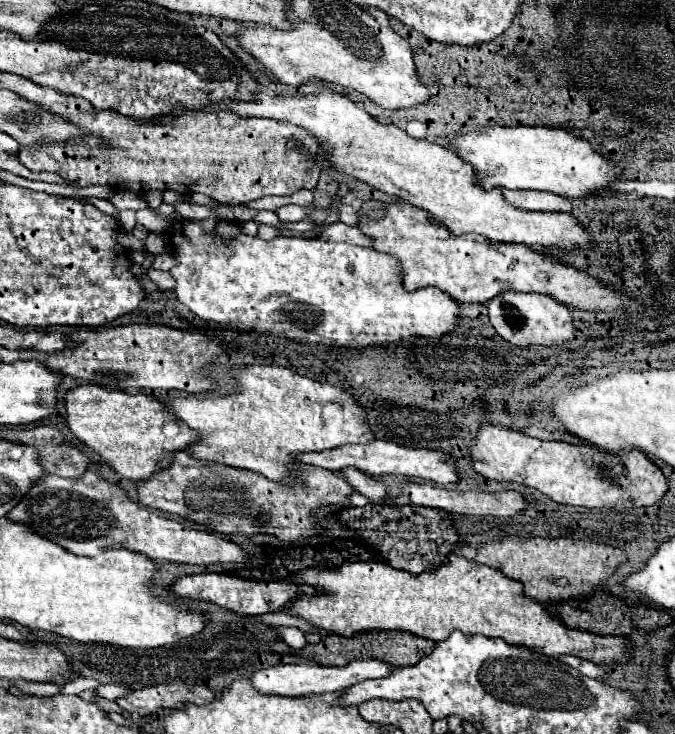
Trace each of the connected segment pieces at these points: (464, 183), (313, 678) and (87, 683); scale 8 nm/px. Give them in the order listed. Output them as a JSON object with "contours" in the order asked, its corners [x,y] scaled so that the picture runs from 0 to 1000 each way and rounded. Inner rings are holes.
{"contours":[[[[487,121],[473,124],[473,129],[449,132],[381,127],[381,135],[384,138],[375,140],[336,138],[324,146],[333,151],[348,151],[360,159],[399,159],[455,176],[476,192],[479,203],[493,203],[487,211],[490,230],[511,236],[514,244],[541,247],[567,263],[585,266],[641,290],[674,320],[710,317],[727,331],[772,331],[784,337],[796,334],[828,339],[867,339],[879,331],[879,326],[867,317],[867,309],[846,290],[778,287],[751,277],[742,257],[719,260],[704,241],[701,225],[686,219],[677,208],[639,192],[612,189],[585,170],[564,170],[532,143],[502,127]]],[[[544,898],[544,901],[520,901],[511,909],[479,909],[479,906],[407,906],[387,911],[384,917],[372,920],[375,936],[390,944],[390,947],[416,947],[416,950],[452,950],[452,947],[467,947],[467,944],[490,944],[490,941],[505,941],[514,939],[526,931],[535,931],[541,925],[561,925],[573,922],[585,909]]],[[[113,922],[110,926],[99,929],[92,936],[92,946],[117,947],[117,944],[129,940],[139,941],[150,933],[150,929],[126,922]]]]}

